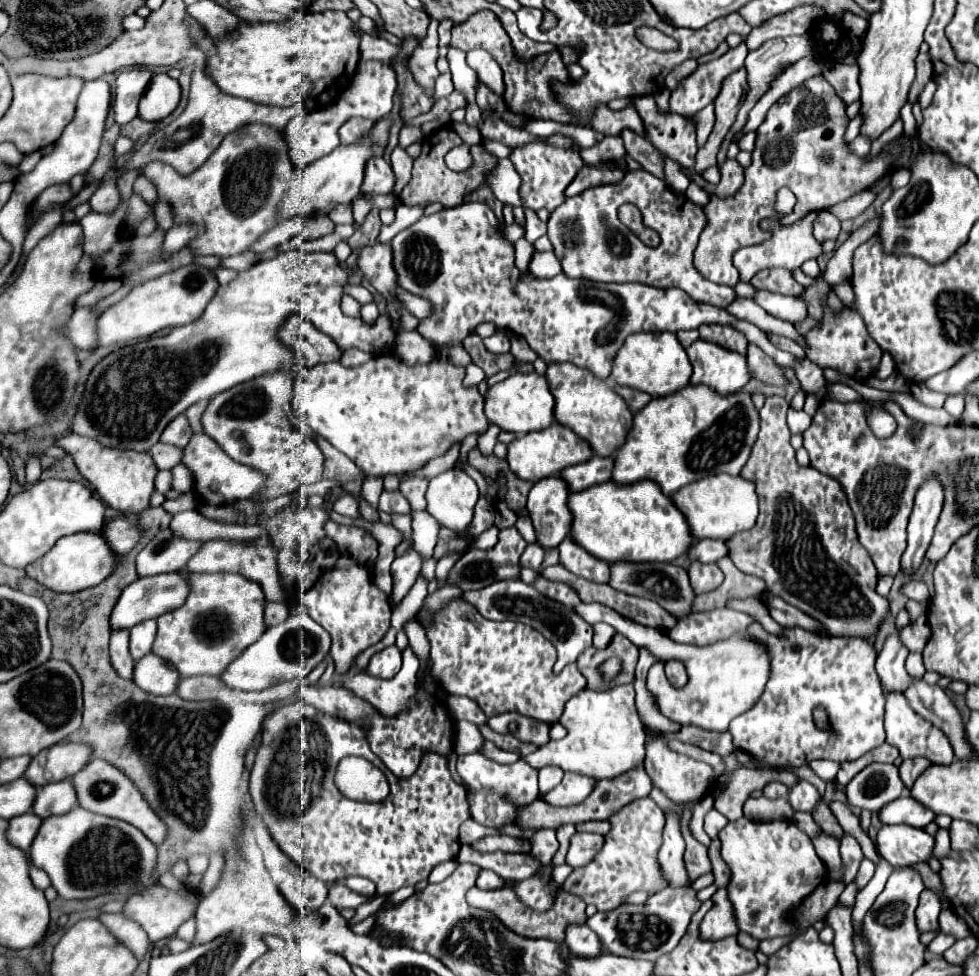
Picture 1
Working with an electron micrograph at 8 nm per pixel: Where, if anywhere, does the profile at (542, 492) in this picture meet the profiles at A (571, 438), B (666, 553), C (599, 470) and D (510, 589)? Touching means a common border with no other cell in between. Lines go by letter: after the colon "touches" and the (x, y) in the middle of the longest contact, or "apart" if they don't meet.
A: touches (546, 478)
B: touches (571, 513)
C: touches (566, 482)
D: apart

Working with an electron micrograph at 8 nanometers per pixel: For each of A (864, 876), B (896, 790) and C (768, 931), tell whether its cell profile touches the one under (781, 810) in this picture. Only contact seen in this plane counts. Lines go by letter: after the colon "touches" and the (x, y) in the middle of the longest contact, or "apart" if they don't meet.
A: apart
B: apart
C: touches (767, 820)

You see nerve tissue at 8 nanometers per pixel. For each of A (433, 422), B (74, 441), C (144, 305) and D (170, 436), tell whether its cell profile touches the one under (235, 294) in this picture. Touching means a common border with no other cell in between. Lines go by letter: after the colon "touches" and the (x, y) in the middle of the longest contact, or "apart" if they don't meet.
A: touches (381, 353)
B: touches (107, 446)
C: touches (199, 317)
D: touches (168, 423)

